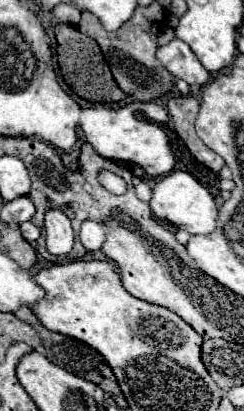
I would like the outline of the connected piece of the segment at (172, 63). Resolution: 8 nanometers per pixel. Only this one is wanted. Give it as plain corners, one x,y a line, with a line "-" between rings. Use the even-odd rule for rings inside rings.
177,37
157,49
157,59
171,75
185,79
189,85
195,85
195,83
203,85
211,77
209,71
197,59
197,55
191,51
191,47

